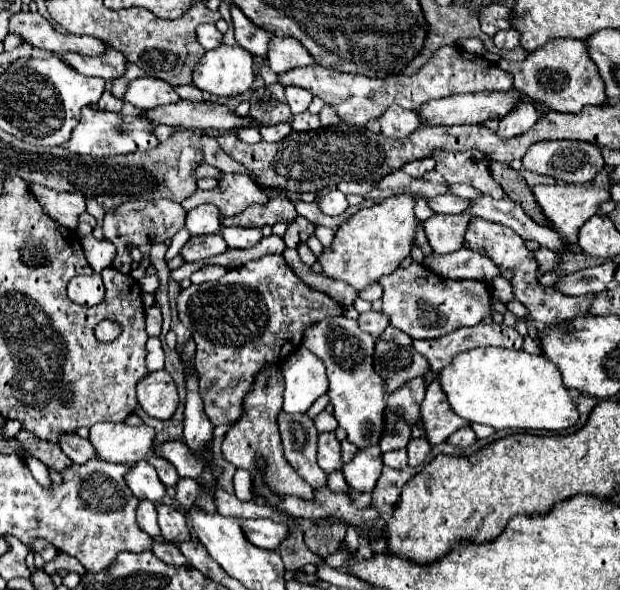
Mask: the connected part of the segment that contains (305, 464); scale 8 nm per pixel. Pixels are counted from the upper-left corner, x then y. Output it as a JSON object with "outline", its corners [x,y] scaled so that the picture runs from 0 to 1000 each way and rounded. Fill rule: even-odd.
{"outline":[[[492,700],[450,703],[456,771],[482,808],[505,829],[527,822],[527,802],[511,788],[511,727]]]}

